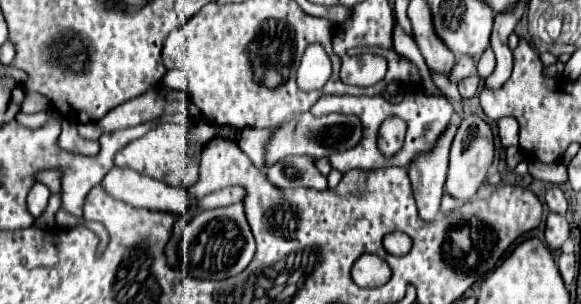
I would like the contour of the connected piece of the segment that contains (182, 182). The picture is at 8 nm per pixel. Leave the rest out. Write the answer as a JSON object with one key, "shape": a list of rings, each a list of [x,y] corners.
{"shape":[[[202,123],[202,129],[192,129],[192,131],[176,129],[174,125],[158,125],[146,137],[132,141],[124,149],[120,149],[118,155],[114,157],[114,165],[134,169],[146,177],[152,177],[162,183],[168,183],[168,185],[188,191],[198,181],[198,165],[200,163],[198,163],[196,151],[200,147],[204,147],[206,143],[210,143],[214,139],[214,135],[216,135],[216,131],[208,123]]]}

